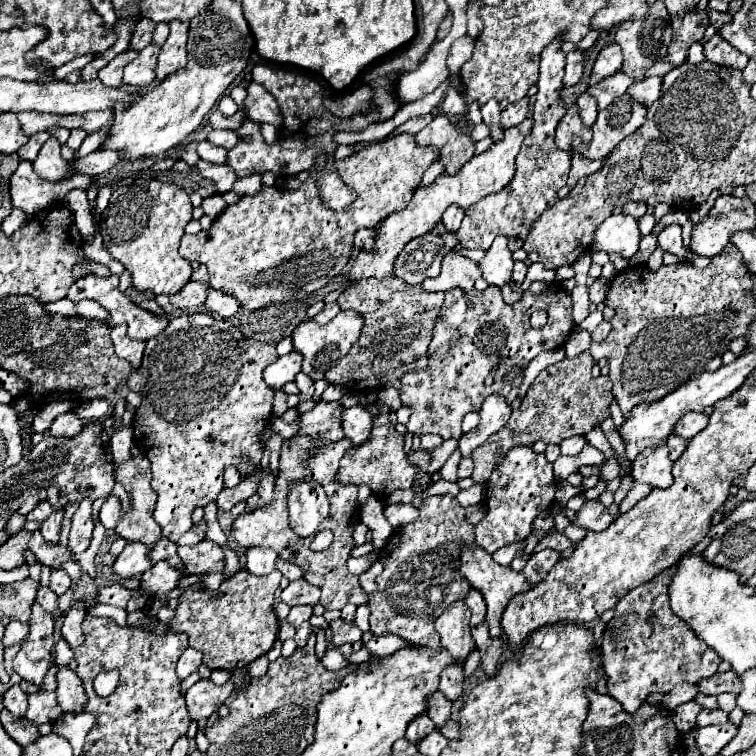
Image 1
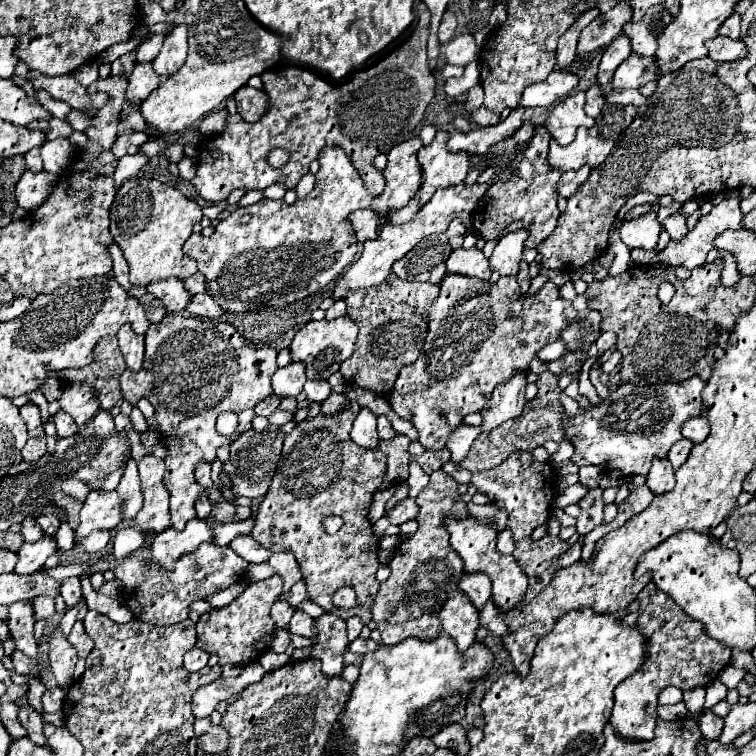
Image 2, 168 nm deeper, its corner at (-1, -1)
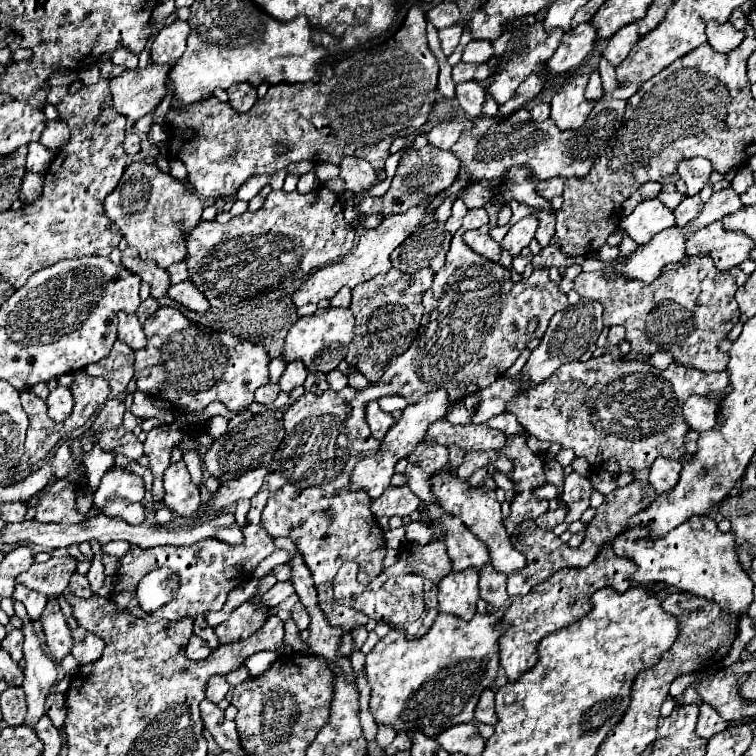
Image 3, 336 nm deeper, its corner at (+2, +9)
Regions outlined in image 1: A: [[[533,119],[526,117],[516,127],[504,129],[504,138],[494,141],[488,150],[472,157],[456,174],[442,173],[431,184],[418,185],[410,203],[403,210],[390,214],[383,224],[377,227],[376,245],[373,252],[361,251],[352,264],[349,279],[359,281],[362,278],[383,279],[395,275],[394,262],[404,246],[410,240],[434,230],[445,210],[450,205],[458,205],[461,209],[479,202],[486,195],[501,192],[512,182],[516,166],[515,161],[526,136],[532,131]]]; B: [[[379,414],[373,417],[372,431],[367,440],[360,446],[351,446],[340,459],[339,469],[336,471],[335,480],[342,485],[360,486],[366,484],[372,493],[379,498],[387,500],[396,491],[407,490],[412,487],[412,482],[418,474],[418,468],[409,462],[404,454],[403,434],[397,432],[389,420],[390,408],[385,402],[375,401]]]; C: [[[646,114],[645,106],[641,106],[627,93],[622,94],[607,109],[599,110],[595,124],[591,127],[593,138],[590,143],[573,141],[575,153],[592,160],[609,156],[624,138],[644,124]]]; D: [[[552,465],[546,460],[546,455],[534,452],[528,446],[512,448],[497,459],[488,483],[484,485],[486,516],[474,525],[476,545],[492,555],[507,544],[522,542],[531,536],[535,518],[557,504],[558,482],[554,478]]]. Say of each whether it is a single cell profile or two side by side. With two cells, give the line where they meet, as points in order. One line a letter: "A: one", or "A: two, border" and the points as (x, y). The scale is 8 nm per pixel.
A: one
B: one
C: one
D: one

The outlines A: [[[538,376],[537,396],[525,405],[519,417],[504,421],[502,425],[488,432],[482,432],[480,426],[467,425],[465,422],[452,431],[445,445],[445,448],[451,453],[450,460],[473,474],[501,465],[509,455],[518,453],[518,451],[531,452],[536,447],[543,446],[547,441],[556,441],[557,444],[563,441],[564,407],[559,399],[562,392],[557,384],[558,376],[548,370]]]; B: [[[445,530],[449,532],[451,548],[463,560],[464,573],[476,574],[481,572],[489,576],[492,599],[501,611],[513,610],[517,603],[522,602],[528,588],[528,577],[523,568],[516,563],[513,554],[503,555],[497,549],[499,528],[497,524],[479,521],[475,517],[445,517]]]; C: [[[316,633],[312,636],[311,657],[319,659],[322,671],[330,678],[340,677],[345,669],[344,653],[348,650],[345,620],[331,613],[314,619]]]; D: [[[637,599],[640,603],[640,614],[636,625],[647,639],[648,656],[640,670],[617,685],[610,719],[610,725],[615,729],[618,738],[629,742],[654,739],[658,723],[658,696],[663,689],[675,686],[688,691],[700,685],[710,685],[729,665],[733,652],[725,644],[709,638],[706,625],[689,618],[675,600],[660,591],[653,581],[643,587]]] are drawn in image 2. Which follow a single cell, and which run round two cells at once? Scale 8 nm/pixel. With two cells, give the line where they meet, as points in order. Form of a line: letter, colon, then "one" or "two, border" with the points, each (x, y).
A: two, border (481, 431), (472, 441), (460, 463)
B: one
C: one
D: one

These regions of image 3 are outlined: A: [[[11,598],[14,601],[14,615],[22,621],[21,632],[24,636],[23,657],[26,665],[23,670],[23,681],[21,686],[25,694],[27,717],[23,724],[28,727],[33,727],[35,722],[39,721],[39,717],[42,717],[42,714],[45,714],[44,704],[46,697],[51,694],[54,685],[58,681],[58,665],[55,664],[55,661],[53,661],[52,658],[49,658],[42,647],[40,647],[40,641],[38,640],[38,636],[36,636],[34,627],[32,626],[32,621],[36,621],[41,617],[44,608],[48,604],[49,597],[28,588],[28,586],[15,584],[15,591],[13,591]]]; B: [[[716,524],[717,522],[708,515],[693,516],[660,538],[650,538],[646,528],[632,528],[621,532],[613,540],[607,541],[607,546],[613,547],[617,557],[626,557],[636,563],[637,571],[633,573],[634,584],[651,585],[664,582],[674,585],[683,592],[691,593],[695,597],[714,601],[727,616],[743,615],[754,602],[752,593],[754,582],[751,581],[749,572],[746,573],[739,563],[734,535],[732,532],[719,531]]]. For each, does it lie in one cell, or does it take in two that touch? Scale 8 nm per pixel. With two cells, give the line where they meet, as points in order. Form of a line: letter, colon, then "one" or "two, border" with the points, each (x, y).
A: two, border (13, 600), (19, 600), (23, 604), (25, 611), (32, 620)
B: one

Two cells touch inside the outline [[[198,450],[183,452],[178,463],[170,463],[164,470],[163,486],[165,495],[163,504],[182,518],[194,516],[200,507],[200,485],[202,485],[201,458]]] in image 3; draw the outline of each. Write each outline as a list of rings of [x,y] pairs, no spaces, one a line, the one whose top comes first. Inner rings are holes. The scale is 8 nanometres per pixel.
[[[188,450],[187,452],[183,452],[182,461],[188,468],[188,472],[191,476],[192,484],[196,485],[196,487],[200,488],[202,485],[202,469],[201,465],[201,458],[199,457],[198,450]]]
[[[184,461],[170,463],[164,470],[163,486],[165,495],[163,504],[182,518],[194,516],[200,507],[200,490],[192,484],[191,476]]]

